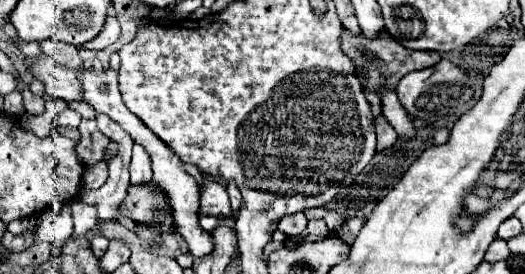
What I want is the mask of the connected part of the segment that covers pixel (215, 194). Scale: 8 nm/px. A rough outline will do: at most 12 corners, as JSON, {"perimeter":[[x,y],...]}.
{"perimeter":[[205,181],[199,221],[205,231],[229,215],[225,187]]}

